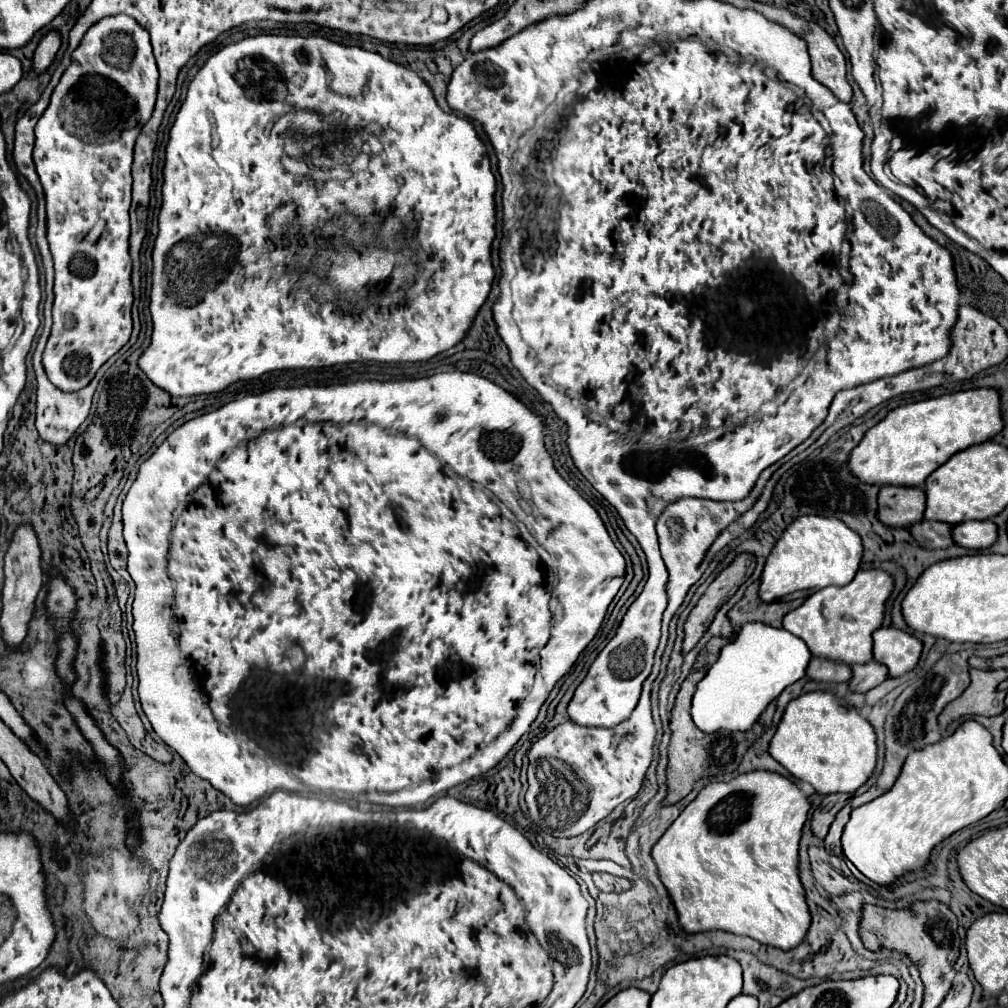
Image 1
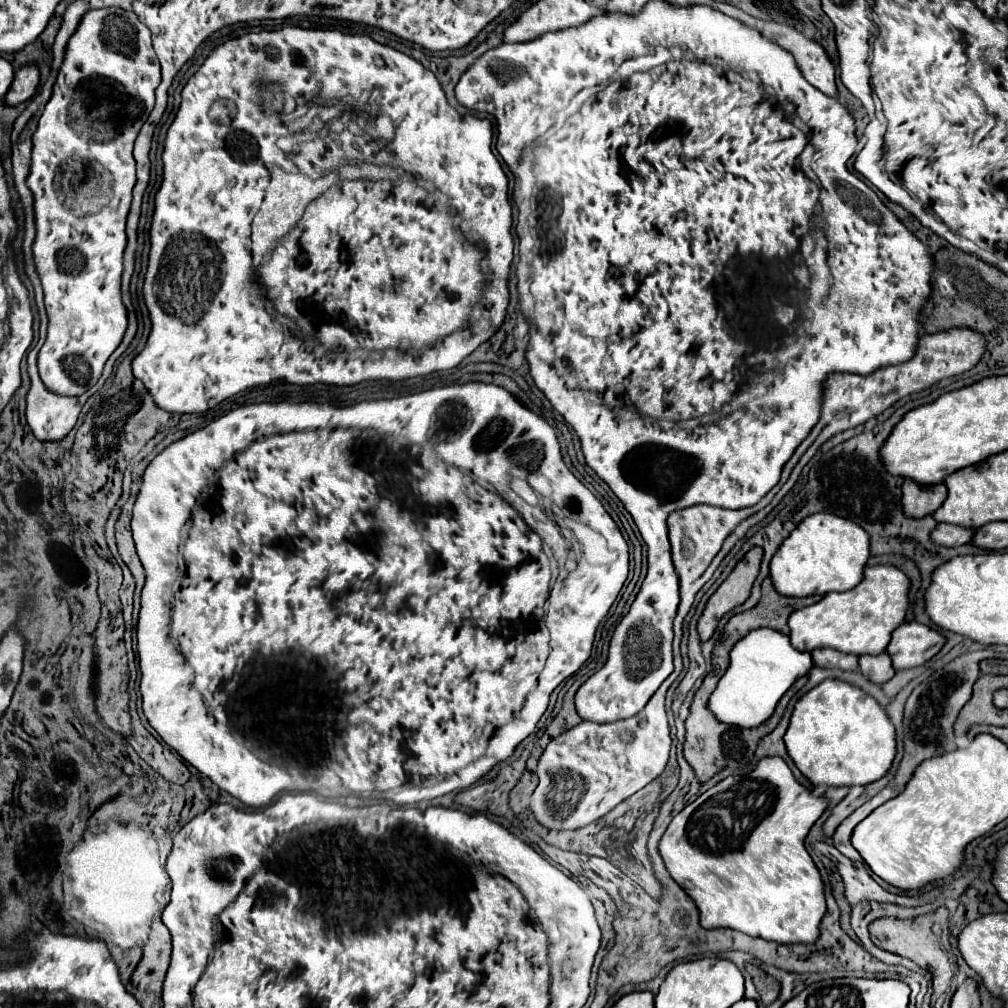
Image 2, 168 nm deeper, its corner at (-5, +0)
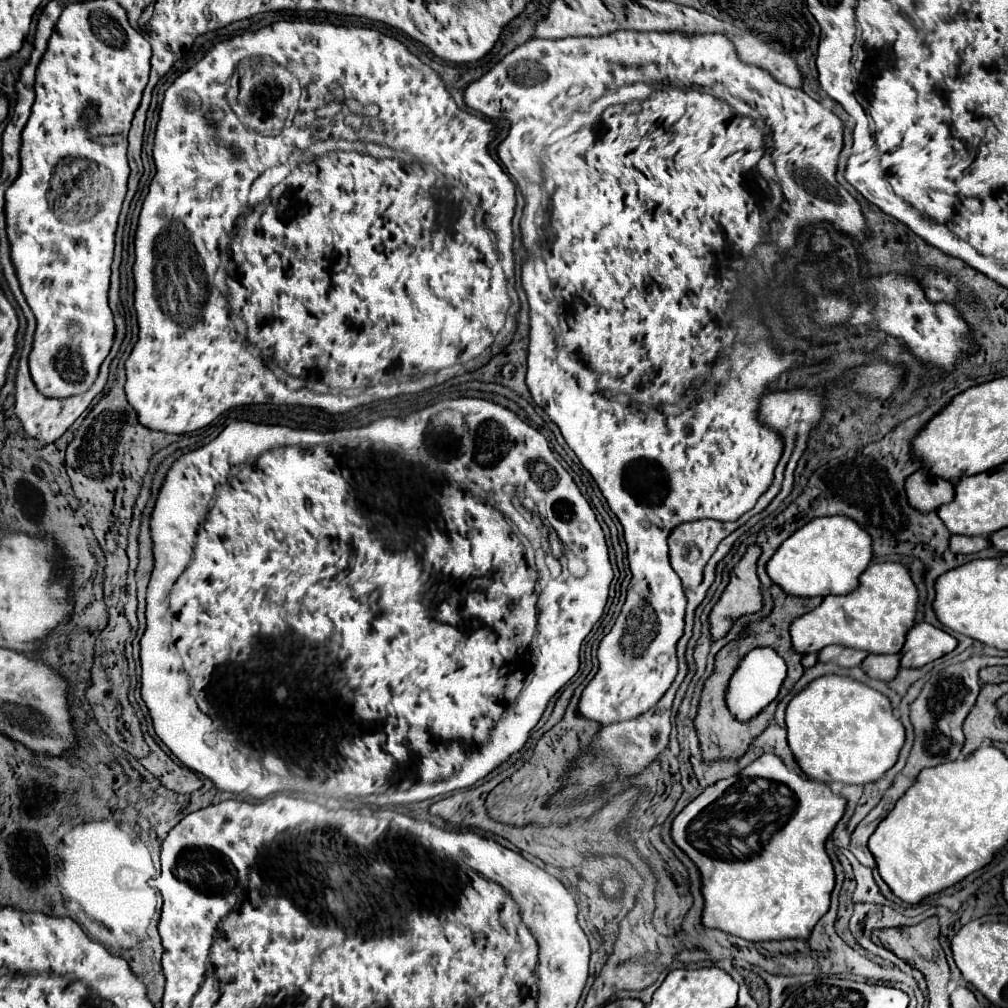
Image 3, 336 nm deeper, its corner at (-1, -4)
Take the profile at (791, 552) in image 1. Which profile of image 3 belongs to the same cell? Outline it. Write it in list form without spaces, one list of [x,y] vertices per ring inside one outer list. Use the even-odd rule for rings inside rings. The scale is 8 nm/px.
[[[841,515],[821,517],[795,531],[785,545],[777,549],[767,563],[767,575],[781,589],[797,597],[847,595],[859,587],[859,577],[869,567],[871,559],[871,537],[857,525],[857,521]]]

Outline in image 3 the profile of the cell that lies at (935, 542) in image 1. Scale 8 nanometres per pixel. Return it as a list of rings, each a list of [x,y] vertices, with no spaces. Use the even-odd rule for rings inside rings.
[[[953,535],[951,537],[951,549],[953,553],[979,553],[983,549],[987,549],[991,543],[987,537],[965,537],[965,535]]]

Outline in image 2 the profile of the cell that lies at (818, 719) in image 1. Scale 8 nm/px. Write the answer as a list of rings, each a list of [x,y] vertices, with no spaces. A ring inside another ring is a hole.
[[[837,679],[819,683],[797,701],[783,741],[797,769],[813,785],[853,787],[873,783],[887,773],[895,757],[895,727],[885,709],[861,689]]]

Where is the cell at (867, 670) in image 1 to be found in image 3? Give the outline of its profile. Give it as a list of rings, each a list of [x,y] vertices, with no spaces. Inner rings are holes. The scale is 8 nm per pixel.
[[[899,653],[897,655],[867,655],[861,667],[871,679],[891,681],[899,673],[899,661],[901,661]]]

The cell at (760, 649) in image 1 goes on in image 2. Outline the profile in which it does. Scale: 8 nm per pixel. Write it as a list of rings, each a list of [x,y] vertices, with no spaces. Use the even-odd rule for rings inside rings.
[[[769,627],[753,629],[733,647],[731,665],[709,697],[709,711],[721,723],[745,729],[757,727],[771,717],[779,699],[799,677],[807,675],[811,667],[811,653],[797,651],[787,635]]]

